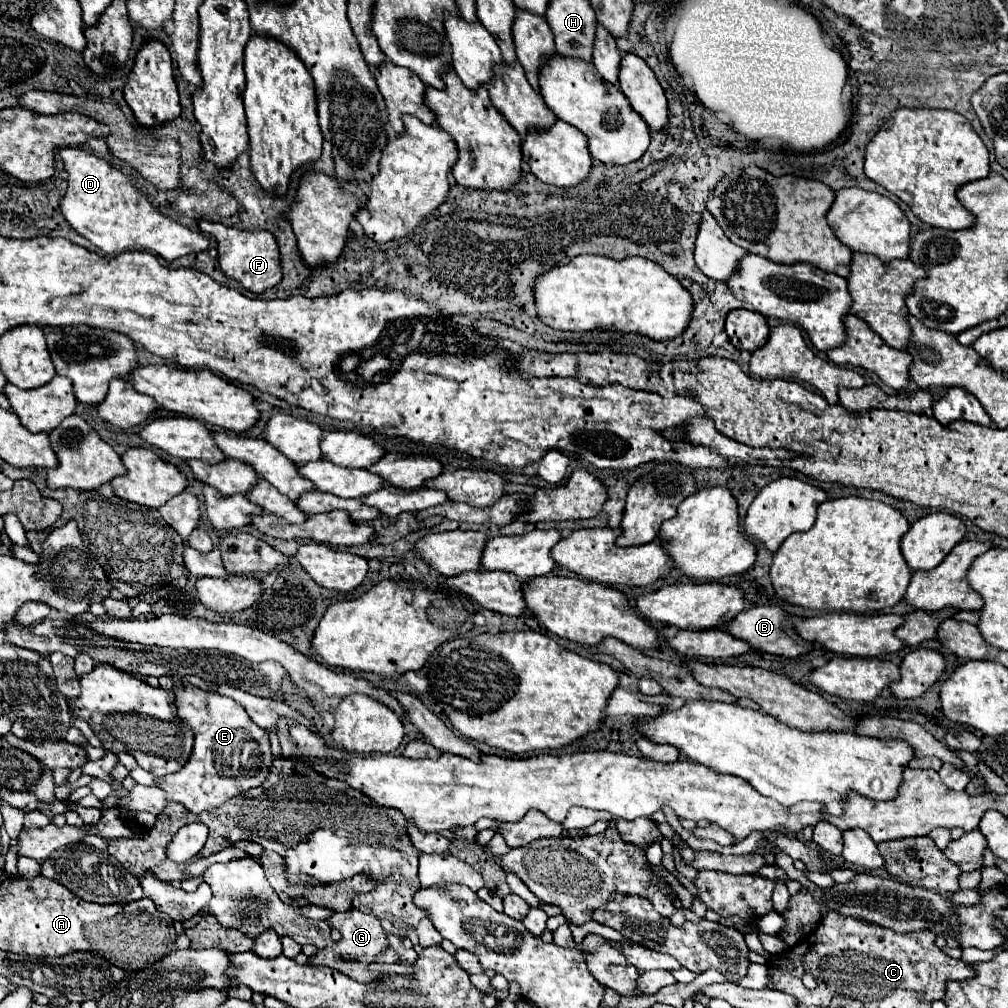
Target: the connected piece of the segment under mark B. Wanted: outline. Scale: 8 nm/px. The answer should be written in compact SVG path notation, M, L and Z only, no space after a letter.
M753 607L753 609L745 609L743 613L739 613L735 617L735 621L731 621L725 627L731 635L747 641L753 649L757 651L767 651L773 655L783 655L783 657L797 657L803 653L809 653L813 649L813 643L805 641L803 637L799 637L799 633L795 633L791 615L787 619L785 611L779 607Z

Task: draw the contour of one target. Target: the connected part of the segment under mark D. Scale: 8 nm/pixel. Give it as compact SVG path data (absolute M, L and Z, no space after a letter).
M65 147L59 151L65 171L69 173L69 189L61 201L61 213L69 225L99 247L105 255L115 255L131 249L151 251L165 261L175 261L189 253L199 253L209 247L209 237L173 221L159 213L147 197L131 183L131 179L119 169L111 167L105 159L99 159L83 149Z

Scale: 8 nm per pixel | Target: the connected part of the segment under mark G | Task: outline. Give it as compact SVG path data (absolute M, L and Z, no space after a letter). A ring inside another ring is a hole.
M349 909L345 913L333 913L325 921L341 933L341 939L335 945L331 945L327 949L319 949L315 955L311 955L309 965L325 965L325 967L337 969L343 975L347 975L355 981L361 981L361 983L371 983L371 981L377 981L377 979L385 977L385 973L377 973L377 971L369 969L369 965L375 963L375 957L379 953L383 953L383 949L389 947L387 931L381 927L381 921L377 921L371 915L361 913L357 909Z

